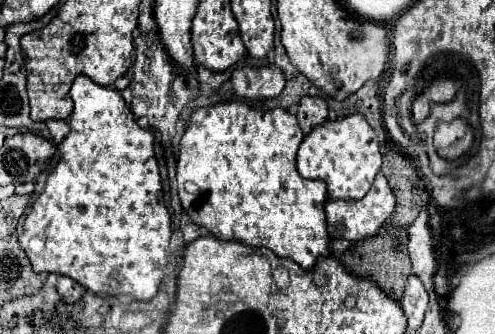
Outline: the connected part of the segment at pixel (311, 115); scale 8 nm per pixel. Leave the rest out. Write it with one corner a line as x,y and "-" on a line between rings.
302,97
302,101
298,103
298,109
296,109
296,117
298,117
298,123
304,131
304,135
308,135
314,127
318,127
320,123
326,121
328,117
328,105
322,97

